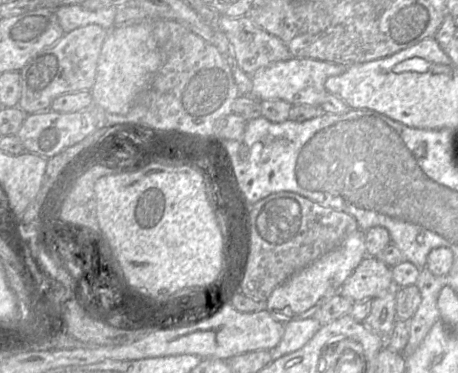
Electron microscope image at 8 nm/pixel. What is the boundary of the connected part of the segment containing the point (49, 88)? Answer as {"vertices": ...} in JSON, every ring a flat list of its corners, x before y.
{"vertices":[[89,24,65,33,54,45,31,58,20,72,21,94,18,107,26,114,49,110,60,95,89,91,94,85,97,63,108,30]]}

